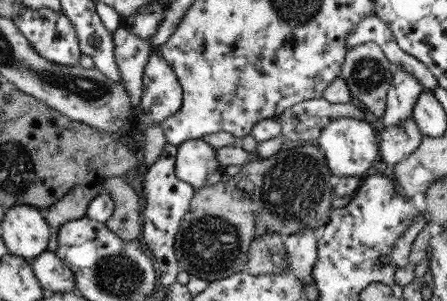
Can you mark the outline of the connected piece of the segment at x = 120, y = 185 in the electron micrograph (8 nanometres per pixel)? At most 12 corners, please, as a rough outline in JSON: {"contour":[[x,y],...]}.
{"contour":[[123,176],[98,183],[114,200],[105,225],[126,241],[142,232],[140,197]]}

